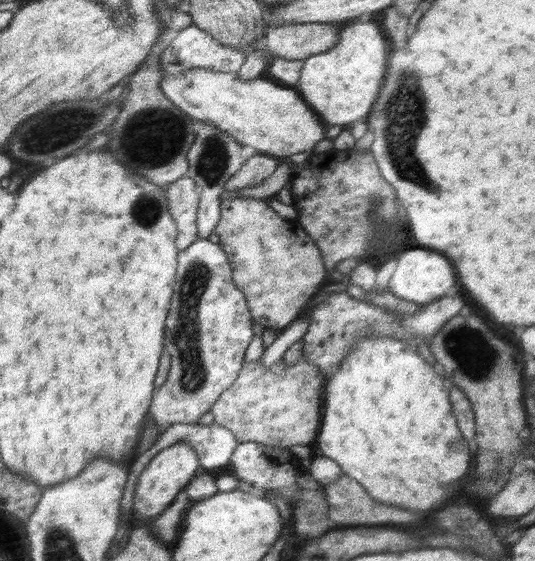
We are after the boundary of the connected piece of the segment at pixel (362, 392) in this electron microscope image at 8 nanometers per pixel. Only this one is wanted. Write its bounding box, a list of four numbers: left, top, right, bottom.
[315,334,475,511]

